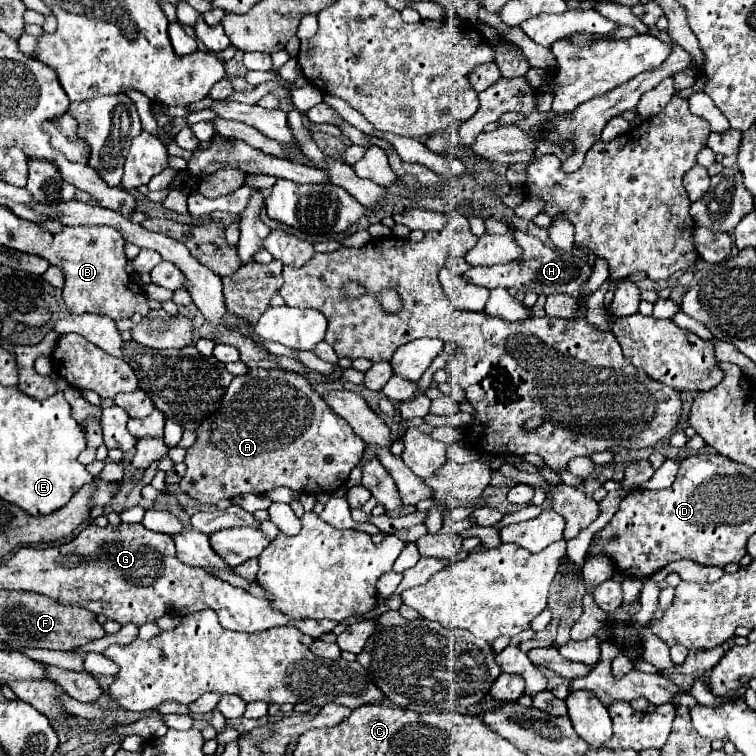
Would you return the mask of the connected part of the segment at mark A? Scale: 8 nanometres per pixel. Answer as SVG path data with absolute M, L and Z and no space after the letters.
M255 368L233 378L219 410L197 428L197 442L187 450L187 474L179 486L203 504L215 504L221 498L233 498L245 492L265 494L275 486L287 486L307 494L319 494L325 490L333 492L349 480L349 474L361 460L363 450L365 442L361 442L341 416L331 412L305 376L287 370Z

